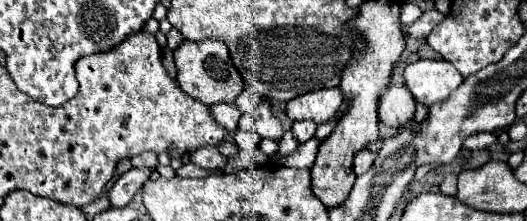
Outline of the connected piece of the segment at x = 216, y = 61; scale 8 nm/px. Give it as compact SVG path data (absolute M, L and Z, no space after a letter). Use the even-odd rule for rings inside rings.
M208 39L208 41L184 41L174 51L174 63L176 63L176 79L180 87L194 99L200 99L208 105L216 103L234 103L234 99L244 89L244 79L240 77L238 69L230 61L228 47L222 41Z

